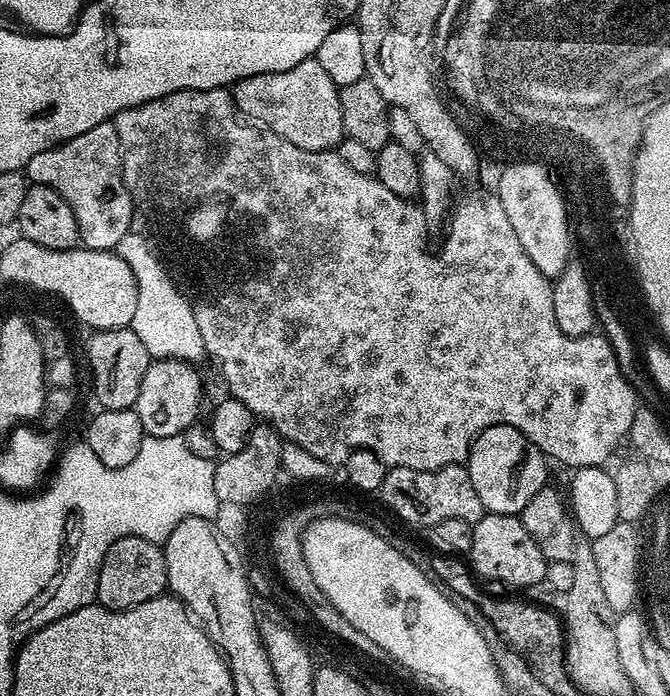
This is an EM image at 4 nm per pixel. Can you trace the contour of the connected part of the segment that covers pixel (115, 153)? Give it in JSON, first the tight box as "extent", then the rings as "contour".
{"extent":[26,123,134,252],"contour":[[[115,123],[99,124],[94,126],[94,130],[86,130],[86,134],[78,134],[78,138],[70,138],[50,150],[42,150],[42,154],[34,154],[28,163],[26,175],[33,185],[54,189],[66,202],[66,206],[74,210],[74,222],[78,222],[78,234],[83,247],[99,252],[115,250],[123,236],[133,231],[134,201],[126,190],[126,182],[122,182],[122,162]]]}

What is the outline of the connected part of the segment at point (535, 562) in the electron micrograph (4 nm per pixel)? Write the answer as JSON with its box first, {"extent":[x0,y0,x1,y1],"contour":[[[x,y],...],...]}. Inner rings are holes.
{"extent":[470,513,548,588],"contour":[[[487,513],[478,523],[472,525],[472,533],[474,542],[470,553],[470,568],[477,577],[485,576],[488,580],[497,580],[512,588],[532,588],[535,584],[545,583],[548,561],[542,550],[538,550],[534,538],[526,534],[526,526],[522,526],[519,516]]]}

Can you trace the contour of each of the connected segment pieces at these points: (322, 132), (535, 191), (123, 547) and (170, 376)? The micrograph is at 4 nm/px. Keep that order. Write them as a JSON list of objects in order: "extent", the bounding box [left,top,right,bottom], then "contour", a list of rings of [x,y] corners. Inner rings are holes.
[{"extent":[230,58,345,152],"contour":[[[314,58],[298,62],[290,70],[242,78],[231,85],[230,91],[235,111],[241,117],[286,138],[286,142],[294,142],[302,150],[326,152],[345,139],[340,89]]]},{"extent":[494,159,574,276],"contour":[[[521,159],[508,165],[494,188],[495,195],[502,202],[502,210],[506,210],[506,218],[510,226],[514,226],[514,234],[518,234],[518,242],[522,242],[526,258],[530,258],[530,262],[534,262],[544,276],[560,276],[573,259],[574,250],[568,247],[568,236],[564,236],[560,196],[556,196],[556,192],[552,192],[552,184],[548,184],[552,172],[543,163],[531,159]]]},{"extent":[96,536,167,610],"contour":[[[127,536],[118,538],[118,542],[114,542],[110,550],[106,550],[106,558],[102,558],[96,600],[103,608],[123,610],[138,606],[142,602],[150,602],[150,598],[165,595],[167,587],[163,547],[146,538]]]},{"extent":[135,359,200,438],"contour":[[[153,359],[146,370],[146,378],[142,378],[142,386],[138,390],[138,402],[135,411],[142,418],[142,426],[149,436],[170,438],[183,434],[190,425],[197,423],[200,412],[200,376],[191,363],[185,360]]]}]

